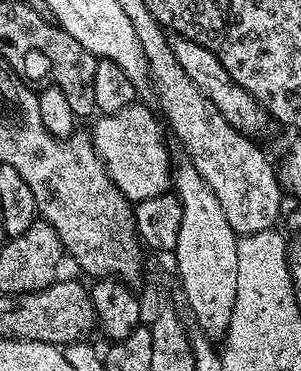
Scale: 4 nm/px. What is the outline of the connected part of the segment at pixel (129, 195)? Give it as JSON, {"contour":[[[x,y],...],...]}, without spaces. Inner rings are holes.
{"contour":[[[137,102],[126,110],[115,112],[113,116],[101,115],[100,121],[90,131],[92,145],[102,158],[114,186],[118,186],[120,193],[130,202],[154,198],[169,191],[174,180],[174,160],[168,157],[165,129],[157,113],[153,112],[143,102]]]}

